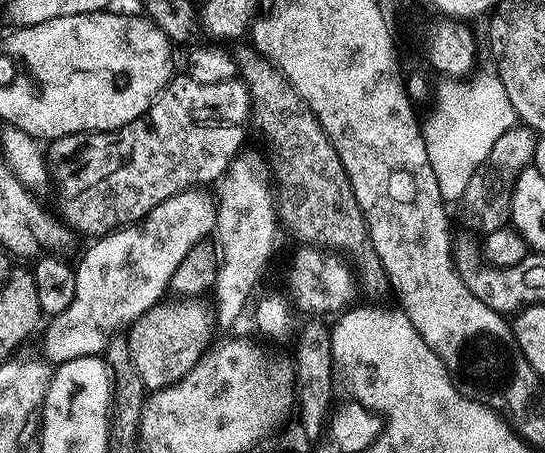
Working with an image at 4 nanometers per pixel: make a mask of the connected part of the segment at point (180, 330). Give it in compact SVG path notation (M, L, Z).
M201 299L169 300L158 301L127 329L135 371L139 371L139 379L143 379L149 391L173 385L187 371L191 371L191 367L195 367L197 360L207 352L214 340L215 317L210 306L208 309Z

